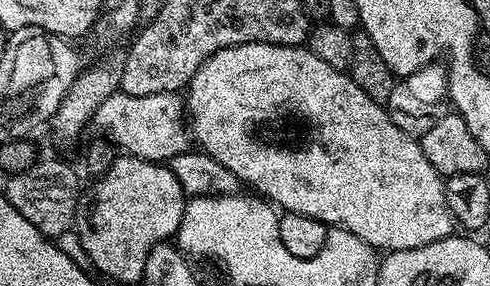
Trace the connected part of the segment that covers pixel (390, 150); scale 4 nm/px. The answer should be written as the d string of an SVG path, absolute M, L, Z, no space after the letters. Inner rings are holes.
M246 42L237 46L237 52L229 54L229 56L233 56L233 58L239 56L241 64L249 66L249 74L251 74L249 76L249 84L251 84L249 104L253 106L253 110L251 108L249 110L239 110L237 108L237 112L229 114L229 118L233 118L233 120L223 120L223 122L221 122L221 118L217 118L217 114L221 114L221 110L201 110L201 76L195 74L185 87L185 118L189 123L189 133L194 145L204 154L212 157L213 160L217 160L218 164L224 165L243 186L252 186L255 189L252 191L256 195L262 196L266 201L278 207L280 211L288 214L313 216L313 220L321 220L327 223L328 227L353 232L353 236L365 240L365 244L369 244L379 252L421 248L425 244L431 244L433 240L452 237L454 230L451 229L456 229L457 223L454 216L449 212L449 204L445 204L444 175L437 173L433 164L429 164L429 160L425 160L425 152L419 147L417 138L413 135L407 135L395 125L386 109L380 103L374 102L351 79L350 73L325 64L325 60L321 60L321 56L317 56L309 48L303 46L274 46L268 42ZM279 114L307 114L307 122L311 122L311 126L319 126L319 130L315 130L315 138L311 138L311 142L315 142L315 146L307 146L307 150L299 150L299 154L287 154L287 150L271 150L271 146L263 146L263 142L259 142L259 138L255 138L255 129L261 128L261 123L267 122L267 118L279 118Z

